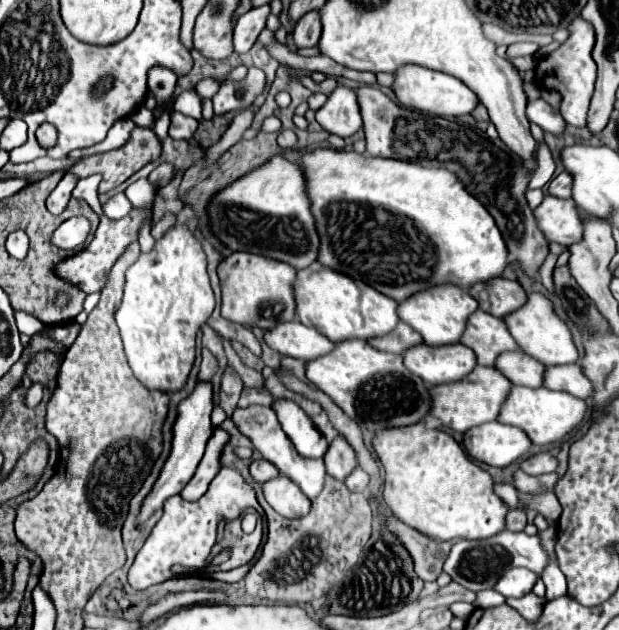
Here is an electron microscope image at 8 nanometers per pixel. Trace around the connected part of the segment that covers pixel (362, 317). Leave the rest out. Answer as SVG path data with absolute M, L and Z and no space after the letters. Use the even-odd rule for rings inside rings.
M312 262L312 266L296 272L294 280L294 300L296 300L296 318L324 334L330 342L342 342L348 338L374 338L384 336L398 324L396 302L390 302L384 294L374 292L372 286L364 282L352 280L344 274L338 274L320 262Z

